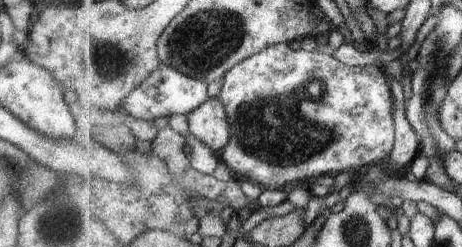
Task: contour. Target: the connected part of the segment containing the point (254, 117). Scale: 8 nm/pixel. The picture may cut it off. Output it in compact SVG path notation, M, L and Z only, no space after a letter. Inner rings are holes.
M281 43L269 46L269 48L265 48L259 54L241 61L223 80L224 84L221 86L219 98L225 104L229 126L231 126L231 140L229 140L228 146L219 156L232 171L234 177L238 179L248 180L261 188L289 189L294 184L306 182L306 180L312 177L336 176L341 172L355 173L359 168L365 168L365 166L371 166L371 164L375 163L379 164L381 160L385 160L385 158L392 155L394 145L396 144L395 100L393 100L390 76L386 74L383 65L345 66L337 58L333 58L333 56L318 50L307 52L307 50L302 50L296 47L296 45Z

